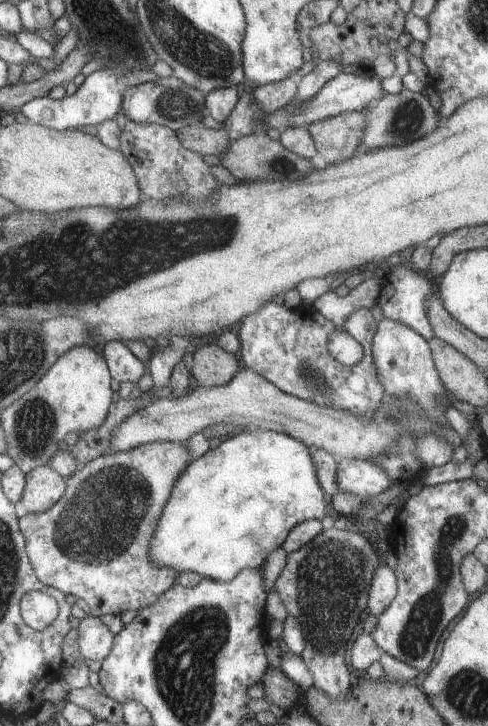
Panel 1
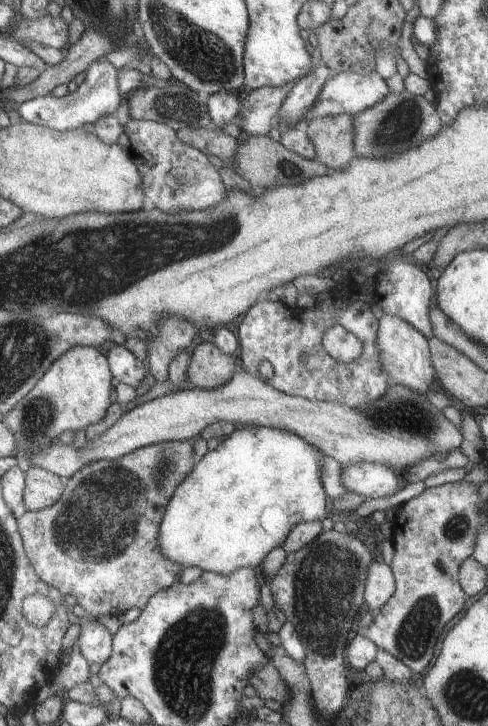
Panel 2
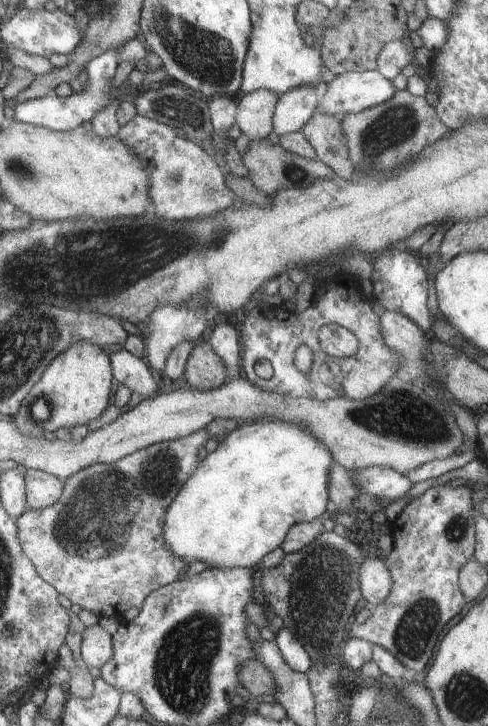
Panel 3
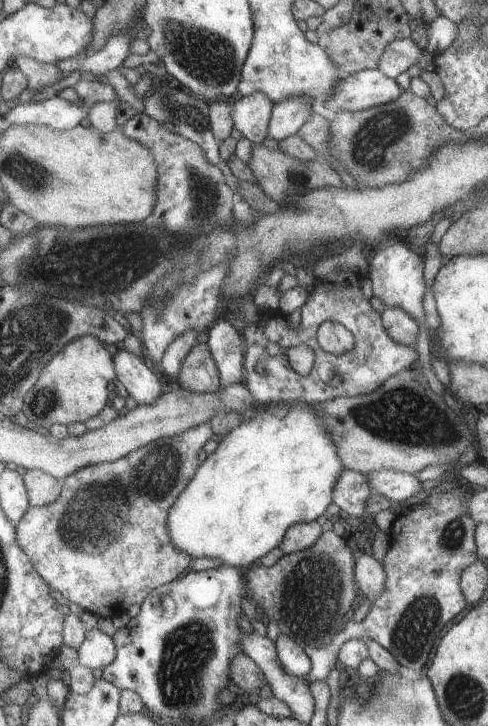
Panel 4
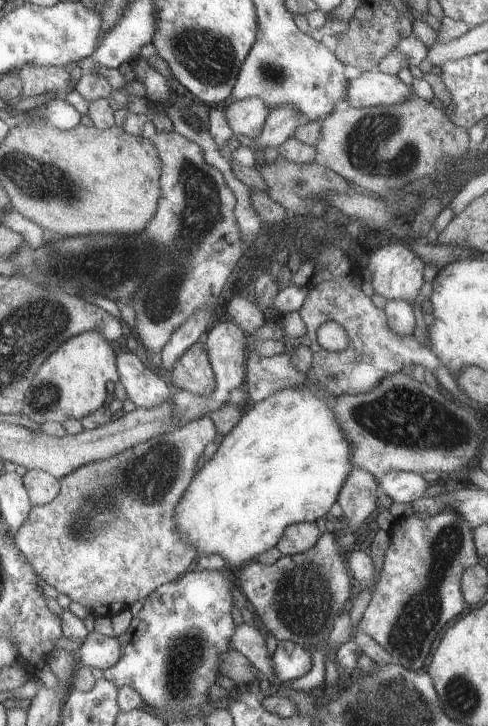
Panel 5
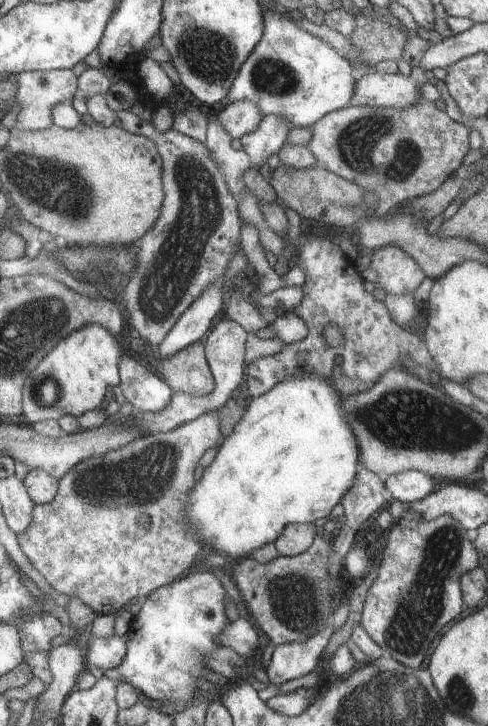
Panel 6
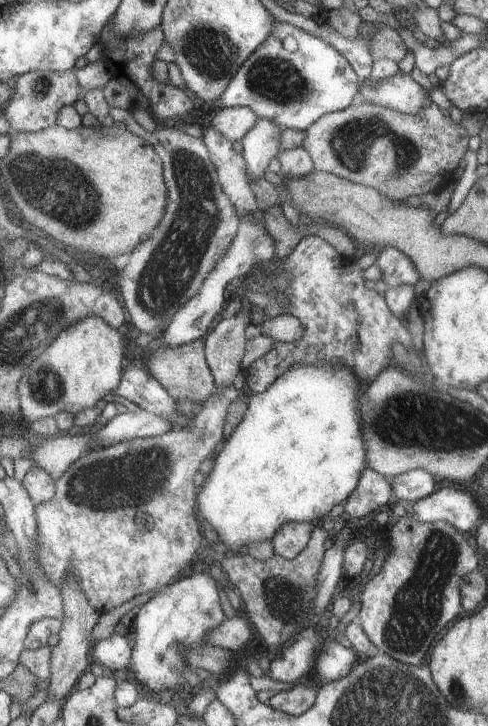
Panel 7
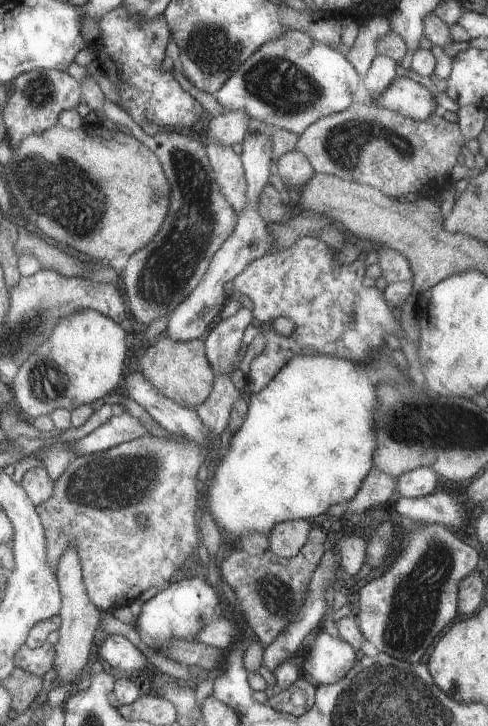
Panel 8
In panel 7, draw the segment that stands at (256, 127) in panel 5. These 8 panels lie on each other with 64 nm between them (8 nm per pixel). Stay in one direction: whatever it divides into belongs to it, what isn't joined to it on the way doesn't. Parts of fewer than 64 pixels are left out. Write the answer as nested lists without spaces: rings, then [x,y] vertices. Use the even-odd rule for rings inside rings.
[[[225,107],[214,118],[212,126],[232,142],[241,138],[257,123],[257,114],[248,107]]]

